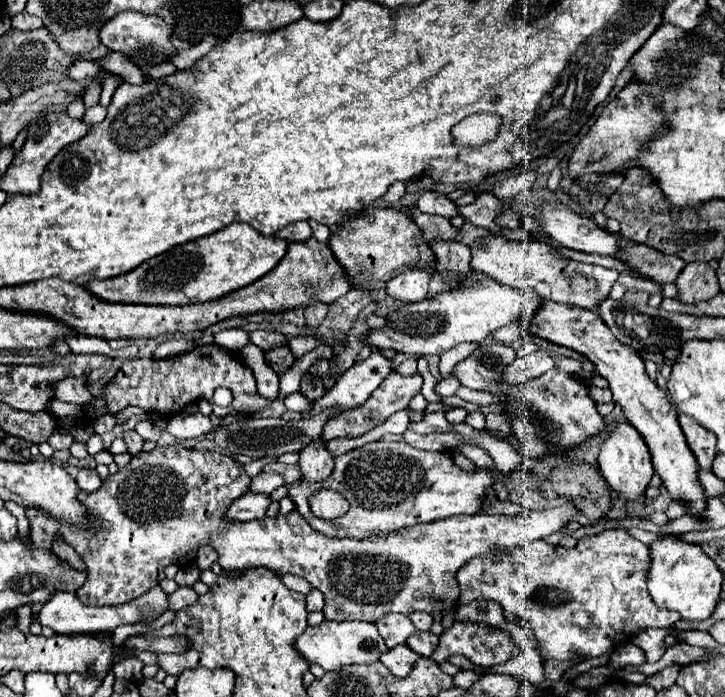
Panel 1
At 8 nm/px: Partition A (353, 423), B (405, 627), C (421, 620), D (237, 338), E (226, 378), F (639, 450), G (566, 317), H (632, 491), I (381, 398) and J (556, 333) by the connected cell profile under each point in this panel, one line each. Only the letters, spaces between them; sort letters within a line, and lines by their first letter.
A I
B
C
D
E
F H
G J

